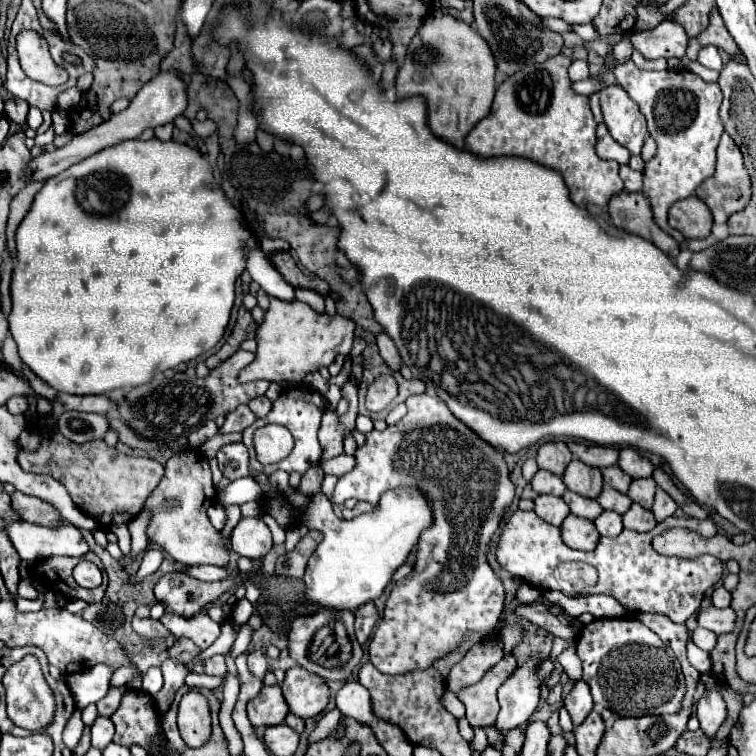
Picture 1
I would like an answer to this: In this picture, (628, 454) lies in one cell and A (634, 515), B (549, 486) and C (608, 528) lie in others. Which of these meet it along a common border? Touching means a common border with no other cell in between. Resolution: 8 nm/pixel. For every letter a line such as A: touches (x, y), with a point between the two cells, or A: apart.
A: apart
B: apart
C: apart

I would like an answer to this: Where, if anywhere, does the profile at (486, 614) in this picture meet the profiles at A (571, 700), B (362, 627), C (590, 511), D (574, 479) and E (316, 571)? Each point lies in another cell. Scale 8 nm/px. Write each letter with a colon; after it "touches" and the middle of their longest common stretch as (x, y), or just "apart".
A: apart
B: touches (375, 626)
C: apart
D: apart
E: touches (426, 496)

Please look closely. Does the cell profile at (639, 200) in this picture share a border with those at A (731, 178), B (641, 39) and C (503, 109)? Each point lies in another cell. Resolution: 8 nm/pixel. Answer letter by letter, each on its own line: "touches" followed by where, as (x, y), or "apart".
A: apart
B: apart
C: touches (613, 196)

